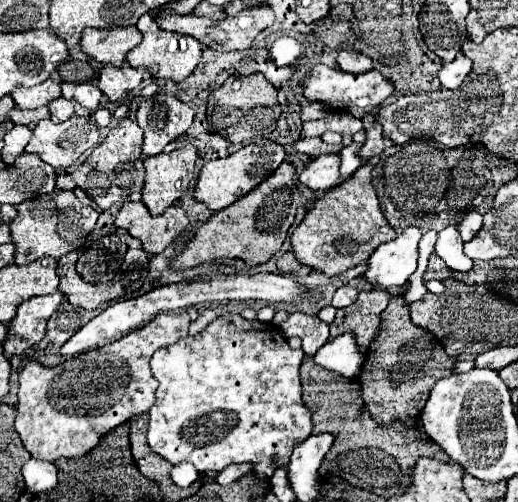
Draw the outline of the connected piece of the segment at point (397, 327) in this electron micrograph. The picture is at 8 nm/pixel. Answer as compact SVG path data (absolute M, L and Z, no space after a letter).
M393 296L389 306L381 314L381 330L365 354L363 372L357 382L361 386L363 410L371 414L377 424L391 424L419 416L423 410L431 388L437 380L447 378L455 366L455 358L449 358L443 346L433 338L433 334L423 328L413 326L409 320L409 306L401 296Z

